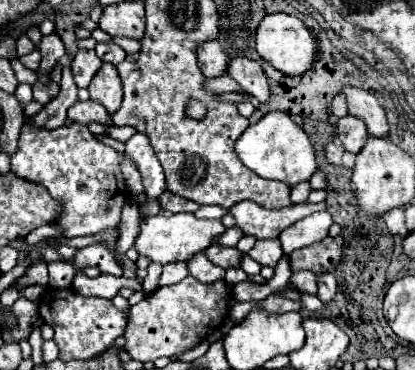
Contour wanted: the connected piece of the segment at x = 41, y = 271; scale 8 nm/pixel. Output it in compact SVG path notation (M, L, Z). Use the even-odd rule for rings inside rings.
M40 261L32 266L24 274L24 277L20 277L20 279L16 281L18 289L28 287L28 285L32 285L32 283L40 283L40 285L44 285L44 287L46 287L46 283L48 283L48 269L46 269L46 267L48 267L48 265L46 265L46 261Z

